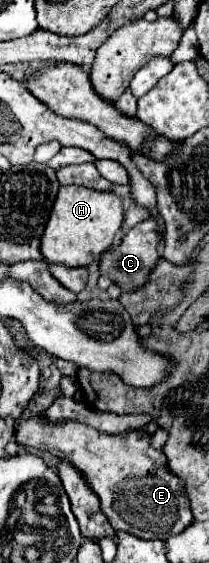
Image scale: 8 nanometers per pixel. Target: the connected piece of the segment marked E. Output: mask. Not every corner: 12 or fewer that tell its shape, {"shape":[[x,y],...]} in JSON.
{"shape":[[21,421],[17,441],[69,459],[115,531],[193,523],[183,481],[145,433]]}

